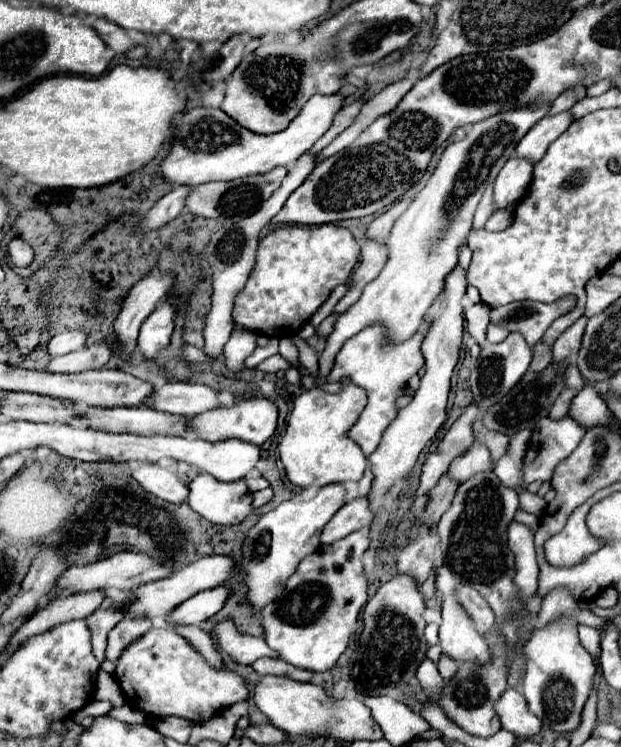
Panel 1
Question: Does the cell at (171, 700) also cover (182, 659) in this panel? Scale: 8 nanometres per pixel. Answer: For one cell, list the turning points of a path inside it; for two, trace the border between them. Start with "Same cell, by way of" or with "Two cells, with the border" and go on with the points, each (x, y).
Same cell, by way of (178, 681)

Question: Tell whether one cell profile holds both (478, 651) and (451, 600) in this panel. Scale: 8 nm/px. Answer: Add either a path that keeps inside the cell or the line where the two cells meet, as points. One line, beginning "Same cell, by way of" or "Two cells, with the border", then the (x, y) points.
Same cell, by way of (453, 626)

